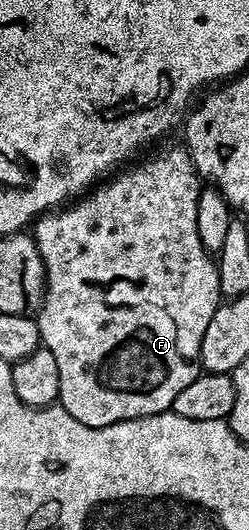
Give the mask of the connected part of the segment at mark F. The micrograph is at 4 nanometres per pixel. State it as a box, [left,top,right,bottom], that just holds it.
[31,145,223,427]

